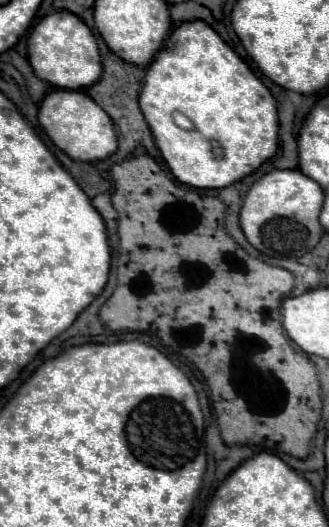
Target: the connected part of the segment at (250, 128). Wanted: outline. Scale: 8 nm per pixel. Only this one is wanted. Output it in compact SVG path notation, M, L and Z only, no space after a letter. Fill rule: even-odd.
M202 20L180 24L168 44L150 64L140 90L144 118L178 182L202 190L226 188L276 154L276 102L234 50Z

